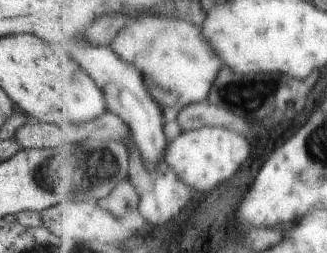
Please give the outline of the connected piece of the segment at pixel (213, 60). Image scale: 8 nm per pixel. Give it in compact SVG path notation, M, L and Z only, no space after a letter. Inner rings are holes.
M142 16L141 18L135 18L133 21L128 21L122 28L122 31L120 31L120 35L110 43L110 46L124 61L133 65L143 75L145 86L147 87L149 94L158 102L158 105L162 109L170 107L178 108L179 106L187 106L196 102L206 102L206 97L212 95L212 92L210 92L209 89L212 89L214 80L217 80L218 71L222 69L222 66L225 66L225 63L221 60L221 55L218 55L217 50L214 51L212 42L204 43L202 37L201 29L192 23L188 23L188 21L182 21L182 19L158 19L158 17Z

